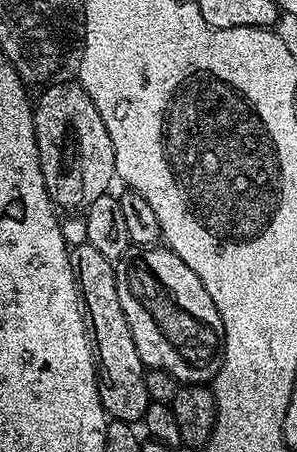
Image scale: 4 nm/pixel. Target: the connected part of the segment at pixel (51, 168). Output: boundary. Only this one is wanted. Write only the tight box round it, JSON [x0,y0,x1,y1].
[33,81,116,212]

